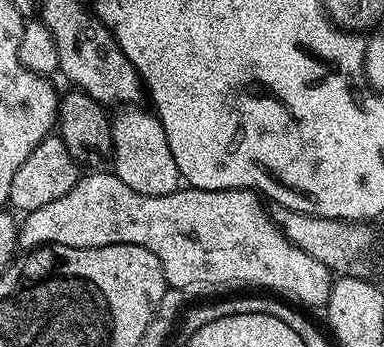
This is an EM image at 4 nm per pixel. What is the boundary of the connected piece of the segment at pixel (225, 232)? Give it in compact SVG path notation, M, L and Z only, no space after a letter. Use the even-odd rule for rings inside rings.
M97 171L94 175L82 174L75 186L63 193L63 197L43 205L43 209L28 212L19 223L18 248L32 249L51 243L68 247L139 245L155 253L165 274L166 284L170 287L188 285L196 280L215 281L222 285L246 283L249 287L266 287L266 292L287 297L290 304L302 308L324 308L328 304L335 282L331 268L323 265L323 261L315 261L311 253L303 253L303 249L287 241L285 234L269 216L266 204L258 192L248 189L208 191L186 186L166 195L144 195L135 193L131 185L123 185L117 175L105 171Z

